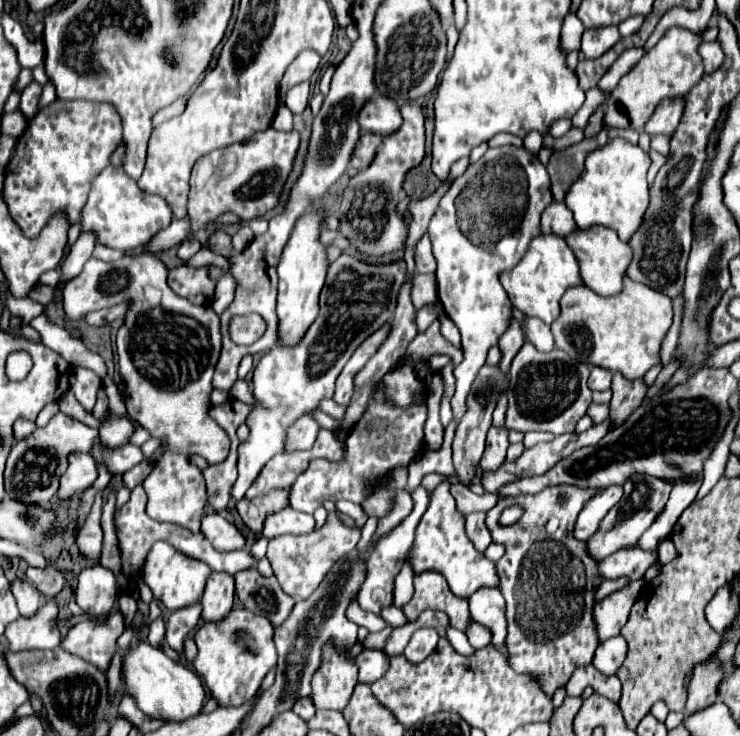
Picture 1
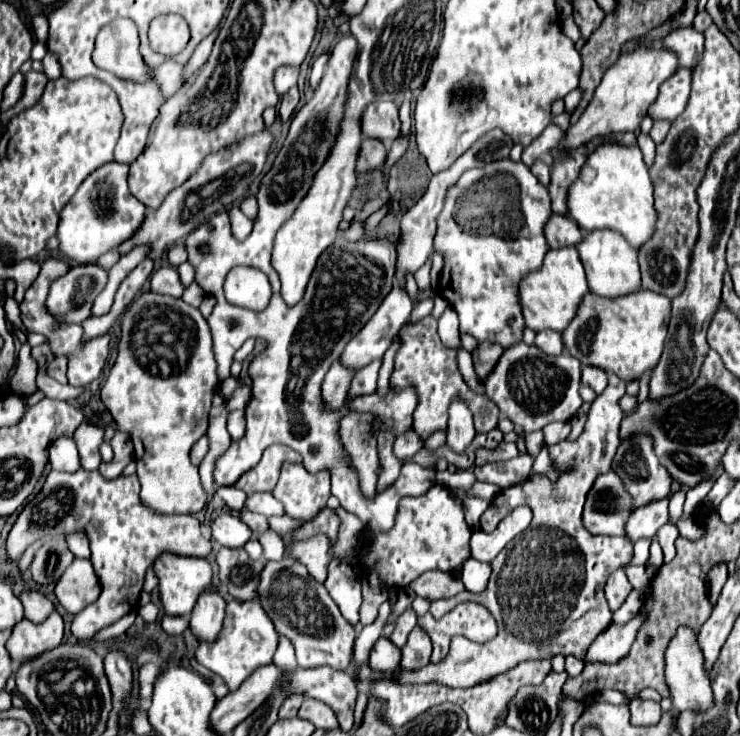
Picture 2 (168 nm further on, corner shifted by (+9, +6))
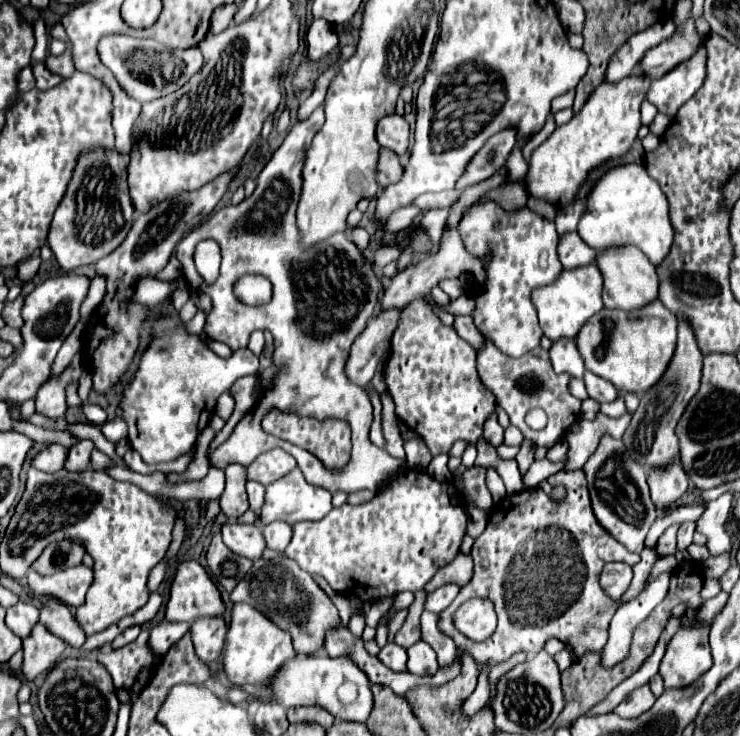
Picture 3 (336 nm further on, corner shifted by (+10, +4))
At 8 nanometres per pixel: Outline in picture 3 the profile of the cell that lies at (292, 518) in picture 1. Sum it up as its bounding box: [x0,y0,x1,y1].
[246,480,264,512]

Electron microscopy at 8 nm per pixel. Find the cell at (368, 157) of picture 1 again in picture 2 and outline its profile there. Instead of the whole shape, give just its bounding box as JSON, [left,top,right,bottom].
[357,138,385,172]

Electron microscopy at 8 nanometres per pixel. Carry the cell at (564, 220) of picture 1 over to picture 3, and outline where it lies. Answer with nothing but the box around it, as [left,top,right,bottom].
[558,232,598,270]

